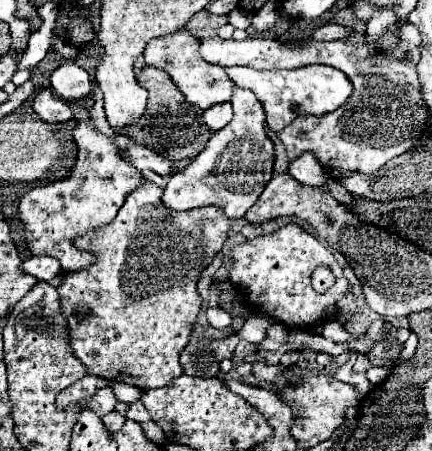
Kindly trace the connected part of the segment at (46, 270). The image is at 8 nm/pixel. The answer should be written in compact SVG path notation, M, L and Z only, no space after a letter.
M31 256L21 262L19 266L23 272L35 276L39 282L49 282L61 272L61 264L53 256Z

